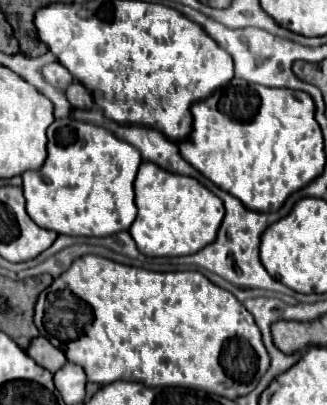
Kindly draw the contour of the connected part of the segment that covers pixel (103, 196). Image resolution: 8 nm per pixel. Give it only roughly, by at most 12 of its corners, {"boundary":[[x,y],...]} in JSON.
{"boundary":[[72,116],[22,174],[26,212],[68,236],[138,214],[140,152]]}

